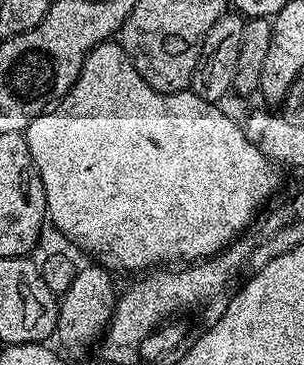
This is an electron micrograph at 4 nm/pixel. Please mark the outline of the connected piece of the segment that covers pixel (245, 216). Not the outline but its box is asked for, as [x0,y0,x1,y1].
[25,40,281,275]

